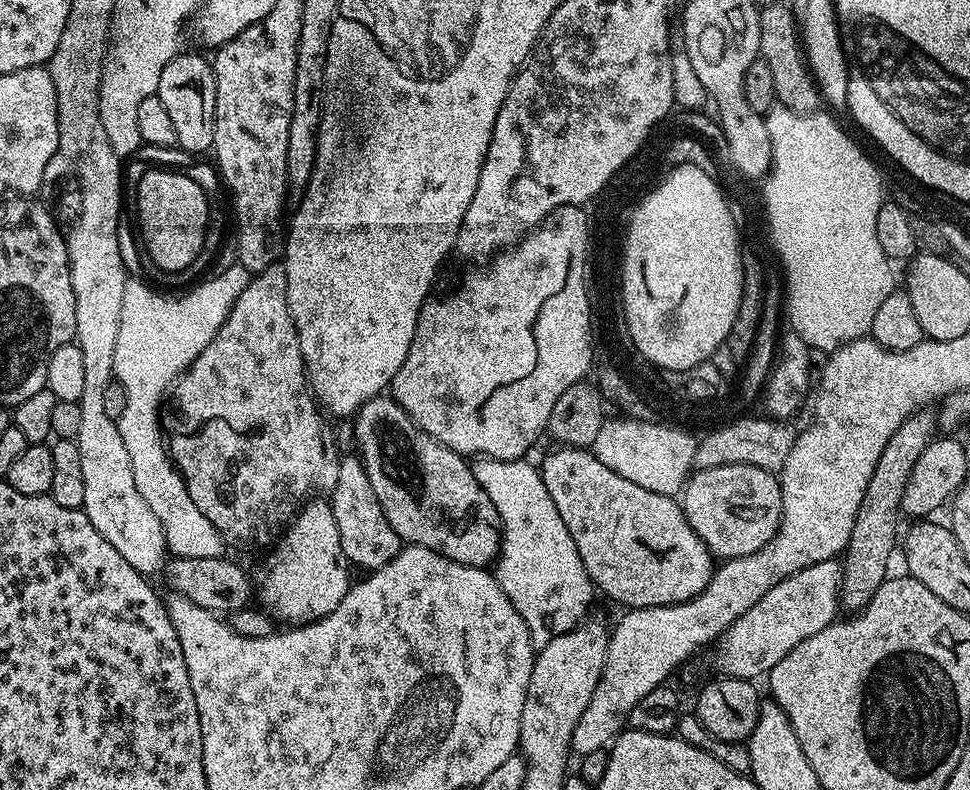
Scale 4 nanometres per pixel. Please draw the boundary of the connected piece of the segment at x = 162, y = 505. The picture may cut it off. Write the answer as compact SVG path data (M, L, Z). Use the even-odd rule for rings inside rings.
M239 262L227 265L217 274L213 280L204 280L197 288L184 292L181 296L163 296L155 292L148 284L140 280L129 279L124 286L122 294L122 318L118 322L118 342L114 342L114 376L119 383L123 384L126 390L126 410L122 410L120 419L120 433L122 442L126 442L126 451L130 454L130 470L134 470L134 486L138 486L138 494L146 498L146 506L154 510L154 518L162 522L164 537L168 543L168 550L172 556L185 556L186 558L214 558L223 556L226 552L226 545L218 530L194 506L194 498L184 485L184 479L180 476L168 455L166 447L166 436L162 431L162 420L160 424L160 403L165 403L166 393L175 385L176 381L184 375L184 372L206 350L206 346L218 334L222 322L230 314L238 294L246 290L250 279L250 273L240 265Z

